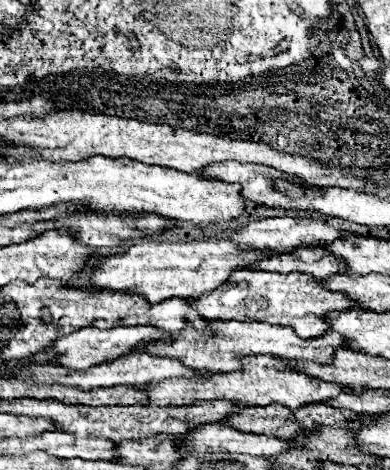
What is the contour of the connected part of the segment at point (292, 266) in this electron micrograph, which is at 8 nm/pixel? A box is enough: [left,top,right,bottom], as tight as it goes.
[251,248,345,278]

